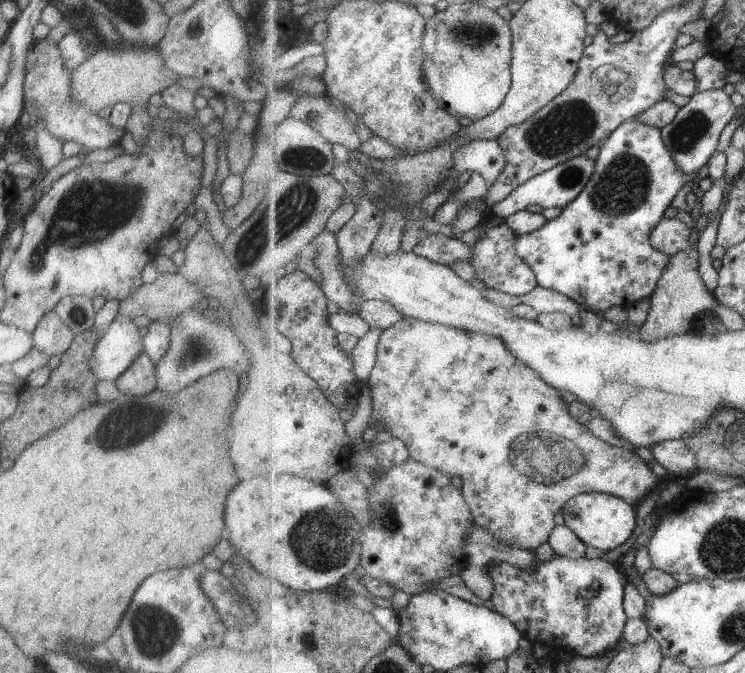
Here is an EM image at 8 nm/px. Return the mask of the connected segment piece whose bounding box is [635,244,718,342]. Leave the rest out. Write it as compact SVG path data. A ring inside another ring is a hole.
M691 244L685 250L677 252L675 256L670 256L669 266L651 296L648 319L637 330L635 340L657 342L663 338L685 334L690 330L692 323L698 319L699 314L713 312L718 300L715 298L714 291L707 288L707 284L703 282L703 276L699 274L699 256L701 256L699 248Z

